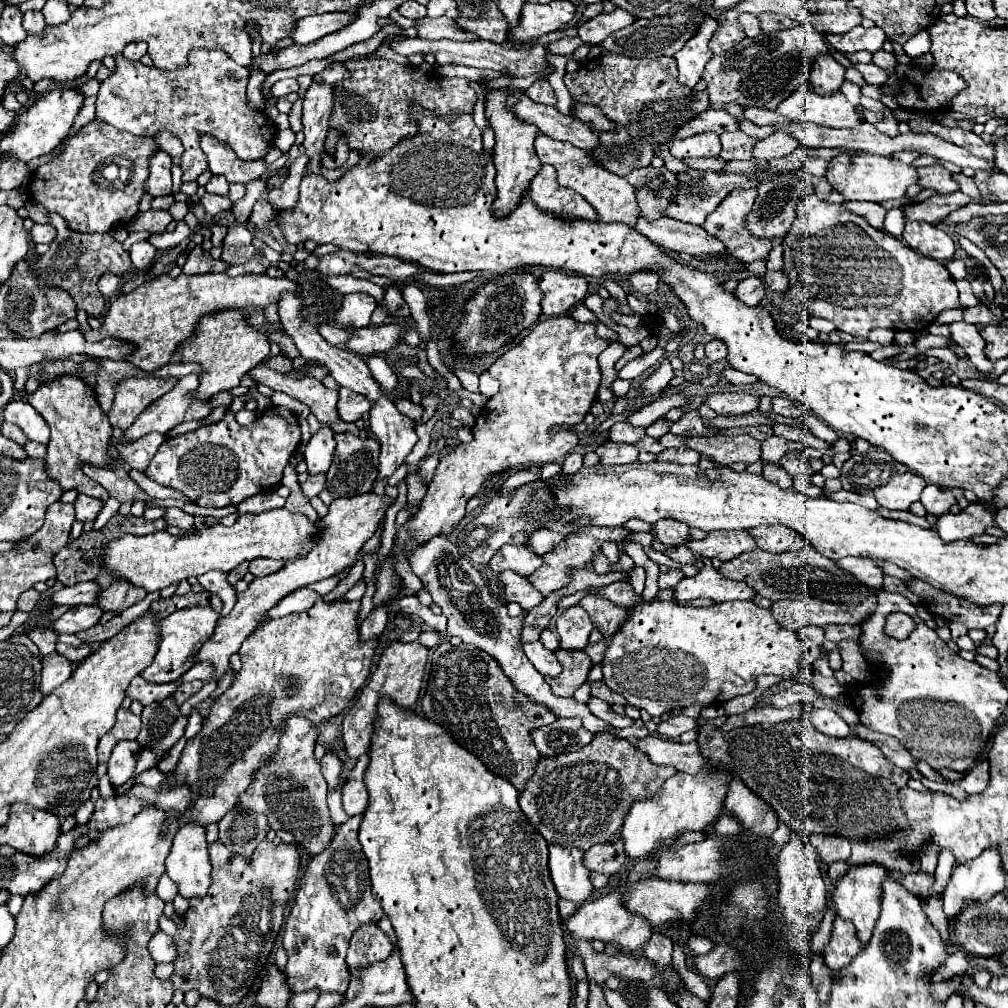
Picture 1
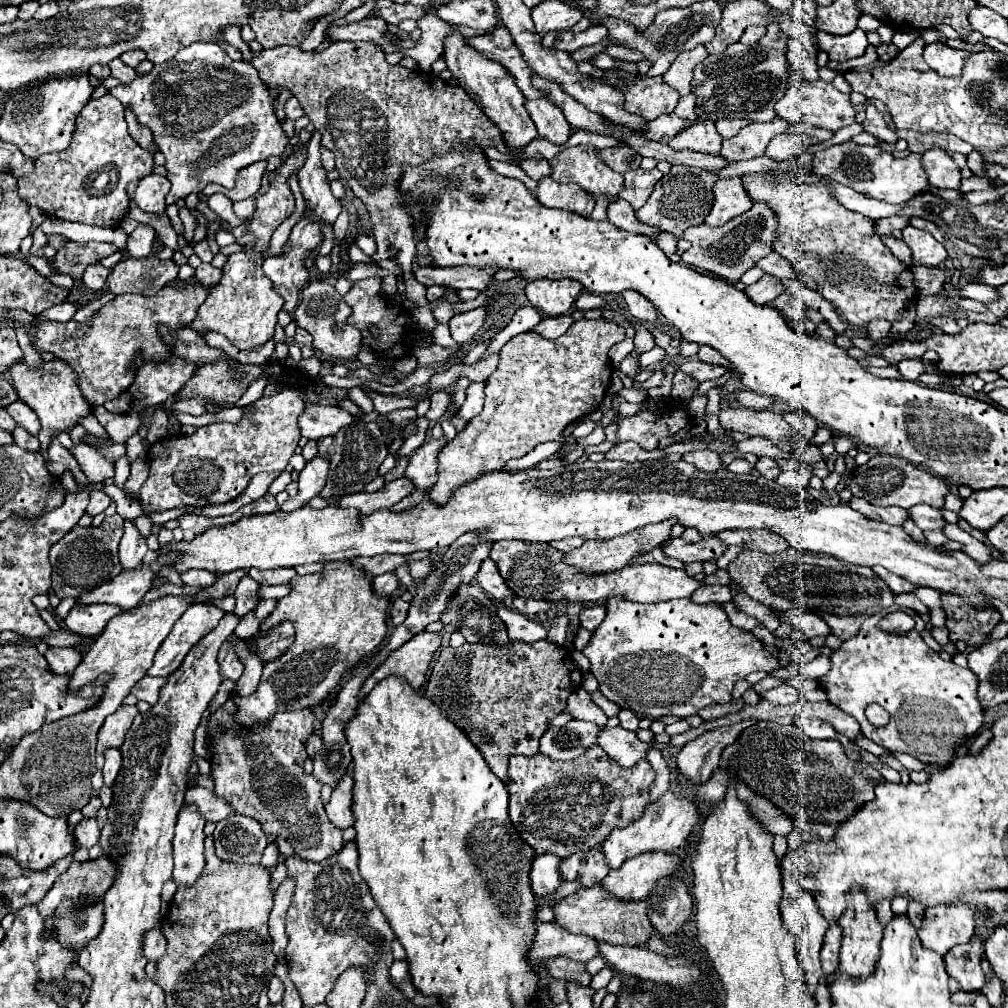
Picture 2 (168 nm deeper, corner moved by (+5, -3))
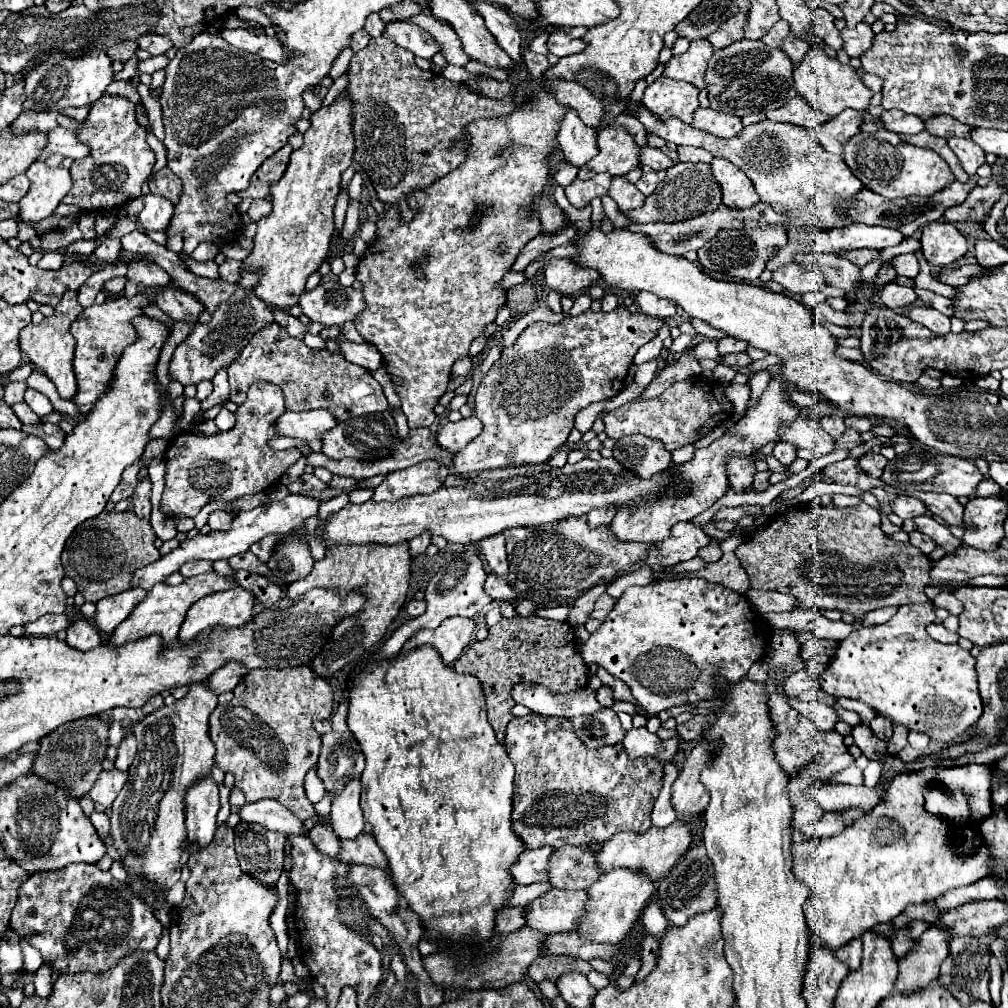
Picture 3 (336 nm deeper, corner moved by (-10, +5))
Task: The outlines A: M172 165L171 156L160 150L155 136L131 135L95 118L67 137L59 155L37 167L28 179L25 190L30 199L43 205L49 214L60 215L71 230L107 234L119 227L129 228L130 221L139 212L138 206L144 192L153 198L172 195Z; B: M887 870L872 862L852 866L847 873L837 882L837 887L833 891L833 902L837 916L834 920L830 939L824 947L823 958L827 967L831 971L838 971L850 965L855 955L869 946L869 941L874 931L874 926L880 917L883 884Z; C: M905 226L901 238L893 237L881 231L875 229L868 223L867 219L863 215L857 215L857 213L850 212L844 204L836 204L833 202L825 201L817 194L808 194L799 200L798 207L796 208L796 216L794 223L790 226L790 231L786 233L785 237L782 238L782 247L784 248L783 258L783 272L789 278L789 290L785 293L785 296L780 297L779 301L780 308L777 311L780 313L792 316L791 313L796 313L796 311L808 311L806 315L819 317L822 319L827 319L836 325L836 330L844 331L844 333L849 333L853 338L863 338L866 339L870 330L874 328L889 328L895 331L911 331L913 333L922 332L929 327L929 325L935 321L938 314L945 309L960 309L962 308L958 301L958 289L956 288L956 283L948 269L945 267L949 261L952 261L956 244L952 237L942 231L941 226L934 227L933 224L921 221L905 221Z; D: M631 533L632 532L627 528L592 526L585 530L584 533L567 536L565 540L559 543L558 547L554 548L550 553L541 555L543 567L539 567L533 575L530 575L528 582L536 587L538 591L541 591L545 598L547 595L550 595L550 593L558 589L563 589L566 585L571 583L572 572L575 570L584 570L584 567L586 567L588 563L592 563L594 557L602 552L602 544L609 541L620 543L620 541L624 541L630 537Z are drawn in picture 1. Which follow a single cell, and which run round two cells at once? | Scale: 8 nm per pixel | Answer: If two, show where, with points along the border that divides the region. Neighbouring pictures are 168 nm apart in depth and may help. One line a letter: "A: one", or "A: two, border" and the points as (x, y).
A: two, border (159, 150), (148, 161), (149, 173), (143, 183), (145, 191)
B: two, border (837, 916), (839, 915), (847, 919), (853, 925), (854, 936), (863, 948)
C: two, border (900, 239), (920, 254), (944, 264)
D: one

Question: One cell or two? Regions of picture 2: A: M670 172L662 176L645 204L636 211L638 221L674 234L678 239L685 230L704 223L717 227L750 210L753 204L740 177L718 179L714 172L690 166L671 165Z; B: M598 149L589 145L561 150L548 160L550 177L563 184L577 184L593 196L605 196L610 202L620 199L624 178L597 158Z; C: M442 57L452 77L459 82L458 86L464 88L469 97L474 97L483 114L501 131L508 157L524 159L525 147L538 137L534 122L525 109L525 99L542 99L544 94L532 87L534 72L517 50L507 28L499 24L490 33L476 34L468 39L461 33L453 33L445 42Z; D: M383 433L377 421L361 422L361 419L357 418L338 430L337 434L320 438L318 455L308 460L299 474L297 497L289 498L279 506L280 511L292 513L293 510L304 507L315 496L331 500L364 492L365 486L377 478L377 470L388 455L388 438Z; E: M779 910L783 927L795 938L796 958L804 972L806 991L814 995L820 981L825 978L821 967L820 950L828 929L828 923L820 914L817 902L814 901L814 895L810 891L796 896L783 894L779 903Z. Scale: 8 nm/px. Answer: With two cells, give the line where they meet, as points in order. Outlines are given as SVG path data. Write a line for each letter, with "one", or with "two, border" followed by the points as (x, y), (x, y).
A: two, border (718, 179), (712, 186), (712, 205), (703, 220), (704, 222)
B: one
C: two, border (467, 39), (466, 42), (471, 47), (489, 59), (497, 61), (507, 70), (525, 98)
D: two, border (318, 455), (323, 456), (329, 464), (326, 480), (318, 493), (319, 495)
E: one

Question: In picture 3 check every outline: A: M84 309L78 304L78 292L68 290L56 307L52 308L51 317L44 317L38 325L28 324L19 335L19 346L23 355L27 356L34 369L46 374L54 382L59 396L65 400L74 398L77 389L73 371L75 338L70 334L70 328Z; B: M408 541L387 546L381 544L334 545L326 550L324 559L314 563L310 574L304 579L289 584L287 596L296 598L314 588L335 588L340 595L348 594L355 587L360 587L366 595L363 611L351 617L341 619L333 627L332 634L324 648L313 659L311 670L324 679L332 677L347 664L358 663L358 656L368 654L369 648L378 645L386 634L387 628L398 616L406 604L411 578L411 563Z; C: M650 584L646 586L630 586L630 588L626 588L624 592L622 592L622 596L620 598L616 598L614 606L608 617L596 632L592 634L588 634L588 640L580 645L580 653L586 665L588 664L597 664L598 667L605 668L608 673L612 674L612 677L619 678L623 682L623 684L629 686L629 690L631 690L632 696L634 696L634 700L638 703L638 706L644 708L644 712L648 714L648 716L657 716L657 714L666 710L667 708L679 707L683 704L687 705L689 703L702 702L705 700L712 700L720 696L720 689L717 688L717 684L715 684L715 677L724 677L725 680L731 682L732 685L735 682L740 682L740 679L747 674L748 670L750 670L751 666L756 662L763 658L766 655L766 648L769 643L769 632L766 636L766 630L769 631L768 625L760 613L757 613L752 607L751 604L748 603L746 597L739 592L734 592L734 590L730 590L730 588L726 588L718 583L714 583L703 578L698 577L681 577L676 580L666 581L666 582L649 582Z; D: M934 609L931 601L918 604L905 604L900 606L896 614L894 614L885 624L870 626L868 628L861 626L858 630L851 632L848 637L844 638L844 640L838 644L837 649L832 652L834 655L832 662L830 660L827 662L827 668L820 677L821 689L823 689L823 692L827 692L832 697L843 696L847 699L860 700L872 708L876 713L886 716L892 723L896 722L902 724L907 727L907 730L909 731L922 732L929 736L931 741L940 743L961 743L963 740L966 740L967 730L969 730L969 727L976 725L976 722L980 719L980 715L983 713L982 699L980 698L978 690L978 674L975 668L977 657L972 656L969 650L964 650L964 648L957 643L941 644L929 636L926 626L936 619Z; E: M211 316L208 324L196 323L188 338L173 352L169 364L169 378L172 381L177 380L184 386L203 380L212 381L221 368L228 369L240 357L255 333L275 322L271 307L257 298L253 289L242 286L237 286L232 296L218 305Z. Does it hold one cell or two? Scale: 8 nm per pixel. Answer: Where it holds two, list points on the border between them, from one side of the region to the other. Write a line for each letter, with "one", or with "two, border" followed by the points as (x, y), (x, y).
A: one
B: one
C: one
D: one
E: one

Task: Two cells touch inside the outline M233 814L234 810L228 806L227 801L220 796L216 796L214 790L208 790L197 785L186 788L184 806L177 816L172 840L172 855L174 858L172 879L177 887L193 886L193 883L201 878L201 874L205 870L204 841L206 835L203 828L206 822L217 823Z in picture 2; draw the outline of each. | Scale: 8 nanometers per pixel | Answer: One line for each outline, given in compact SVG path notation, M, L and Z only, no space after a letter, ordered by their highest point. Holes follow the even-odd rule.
M197 785L186 788L184 805L197 807L199 814L202 814L206 822L217 823L234 814L234 810L228 806L227 801L216 796L214 790L208 790Z
M184 805L179 811L172 840L172 879L177 887L193 886L205 870L205 824L205 819L194 805Z

